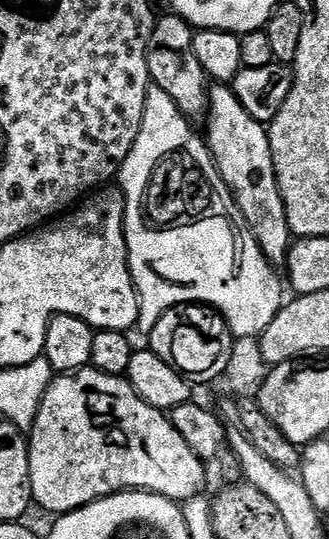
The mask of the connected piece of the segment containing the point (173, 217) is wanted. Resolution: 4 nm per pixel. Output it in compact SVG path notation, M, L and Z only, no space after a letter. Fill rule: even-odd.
M149 84L146 111L142 115L138 139L118 174L119 188L124 191L124 234L128 244L128 266L132 272L132 281L136 284L136 294L140 297L138 329L144 335L151 334L158 319L162 319L162 315L166 315L166 311L174 306L203 303L211 305L228 320L228 329L233 338L256 339L266 331L266 327L270 327L270 323L274 323L278 311L286 303L285 286L281 274L280 277L276 274L279 272L258 247L252 229L218 171L205 138L201 134L199 137L188 125L191 125L189 118L178 111L174 99L170 99L170 95L166 95L166 91L157 85ZM162 155L166 155L162 159L162 167L168 176L162 177L162 183L166 186L164 193L170 191L168 197L164 197L164 203L162 199L146 195L150 179L155 178L152 174L154 163L158 163Z

